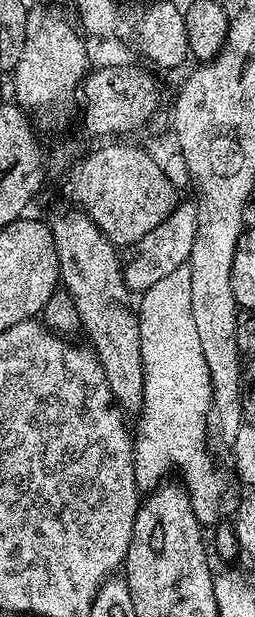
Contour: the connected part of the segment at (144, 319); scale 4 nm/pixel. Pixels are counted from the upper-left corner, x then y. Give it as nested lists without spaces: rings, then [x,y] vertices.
[[[188,263],[171,270],[160,282],[155,282],[146,292],[140,293],[141,308],[137,312],[137,325],[141,339],[141,417],[135,424],[133,441],[133,469],[138,489],[152,490],[166,479],[172,468],[181,471],[183,488],[188,493],[193,513],[202,526],[218,523],[224,512],[232,513],[239,501],[238,493],[229,489],[229,480],[213,465],[205,449],[205,427],[210,427],[213,412],[213,387],[203,358],[203,346],[199,346],[199,333],[195,330],[195,317],[191,314],[191,270]]]

